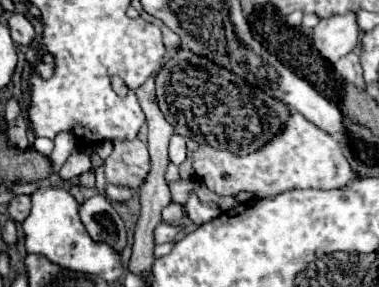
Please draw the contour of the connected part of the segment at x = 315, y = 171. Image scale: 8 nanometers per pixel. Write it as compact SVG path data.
M291 113L283 133L279 133L275 141L269 141L263 149L245 157L235 157L233 153L199 145L193 153L193 169L195 175L219 195L255 191L259 199L273 197L287 189L339 189L353 179L353 169L341 153L339 143L299 113Z

